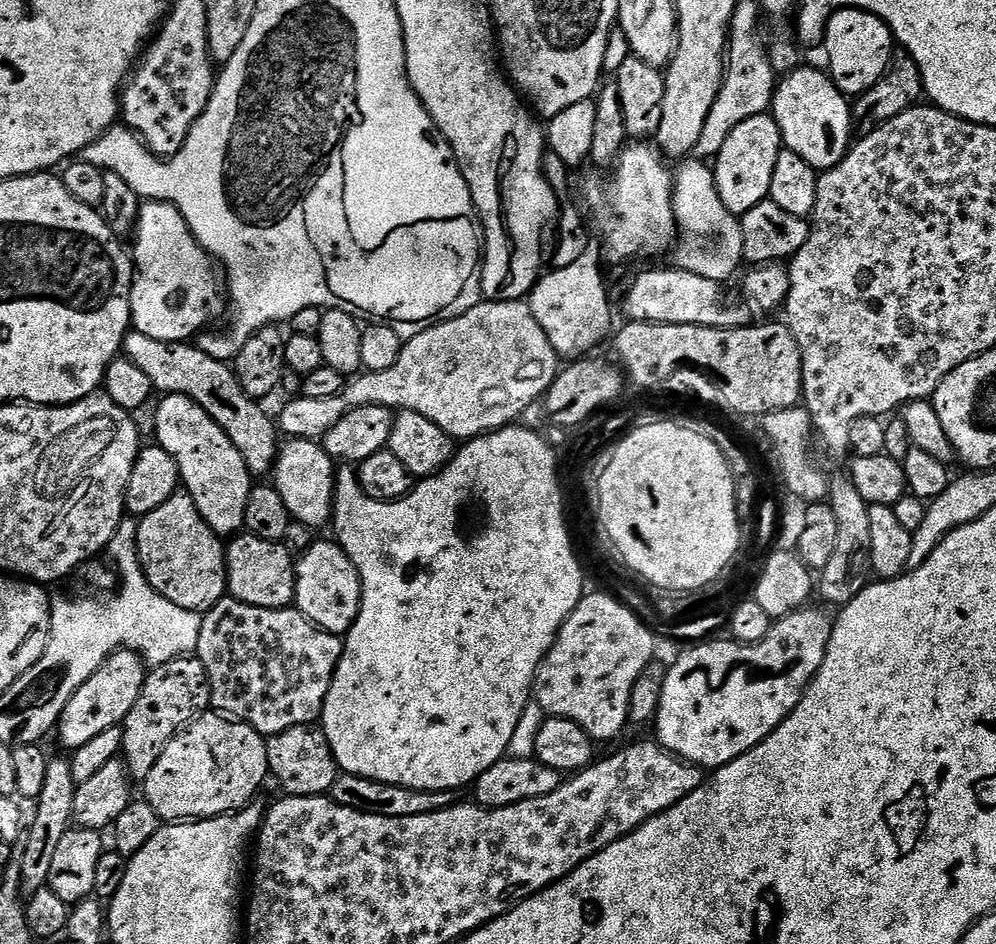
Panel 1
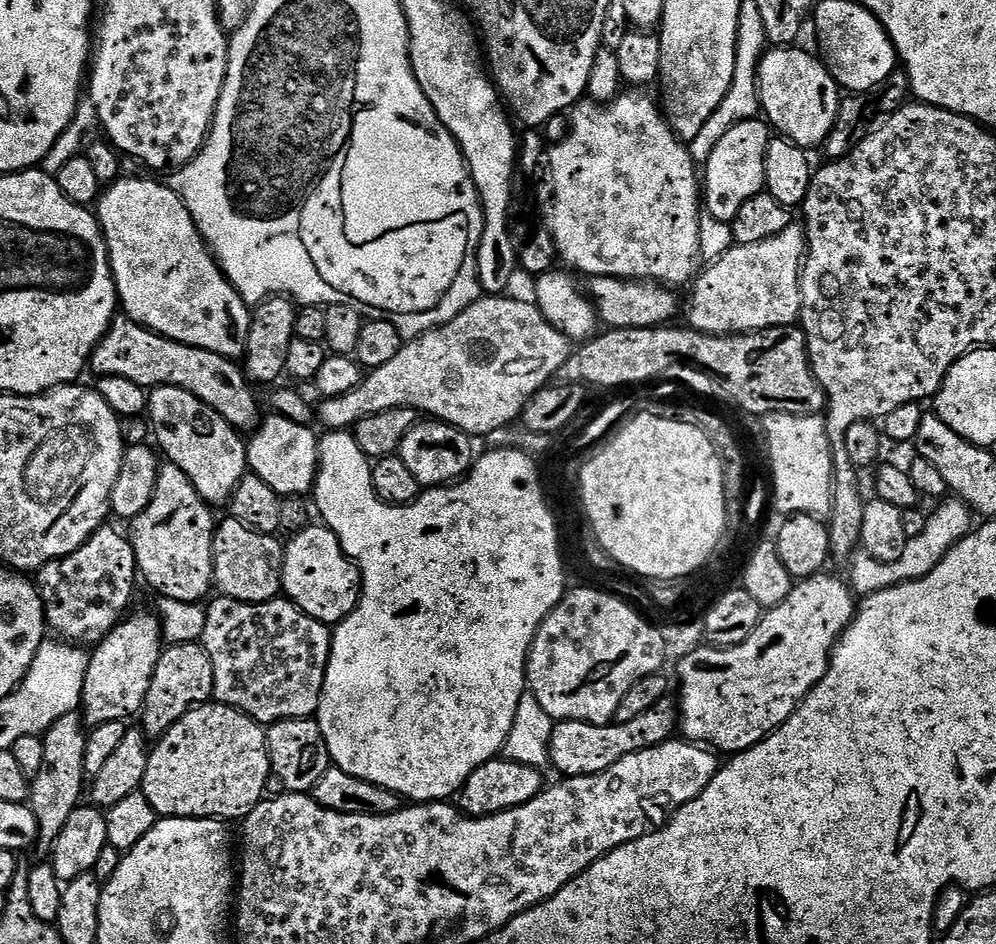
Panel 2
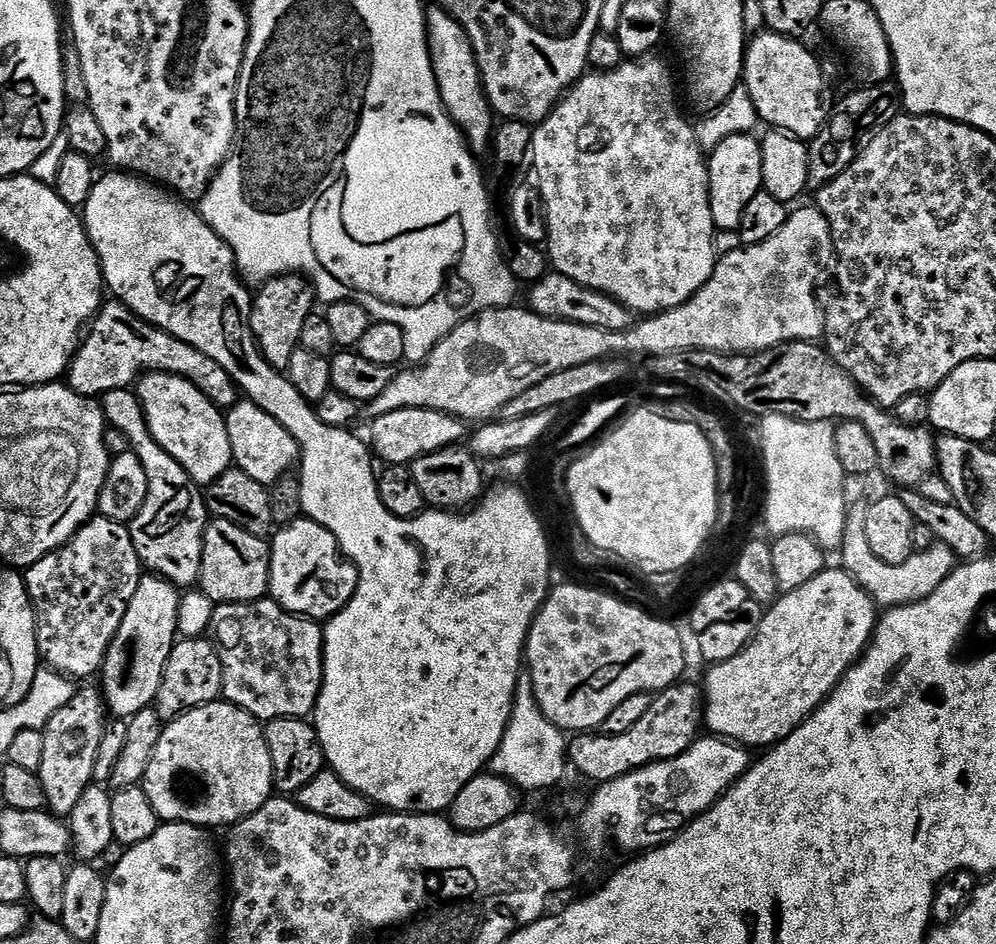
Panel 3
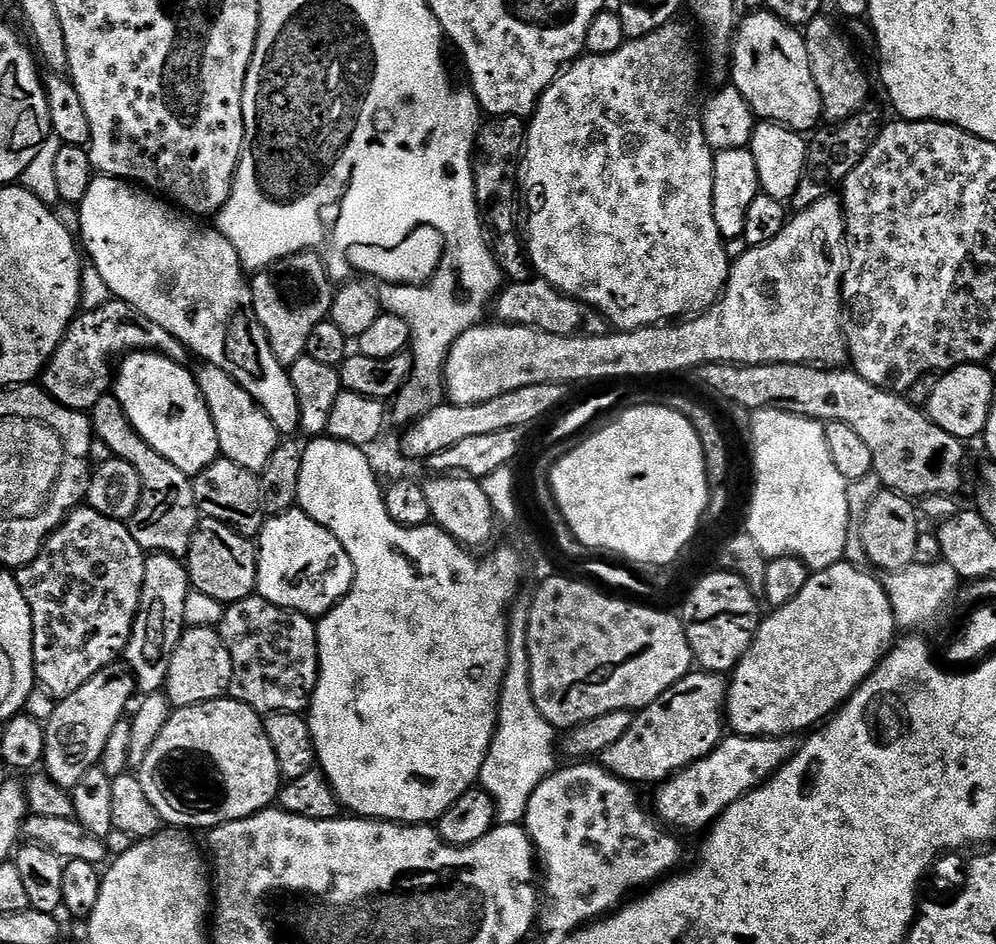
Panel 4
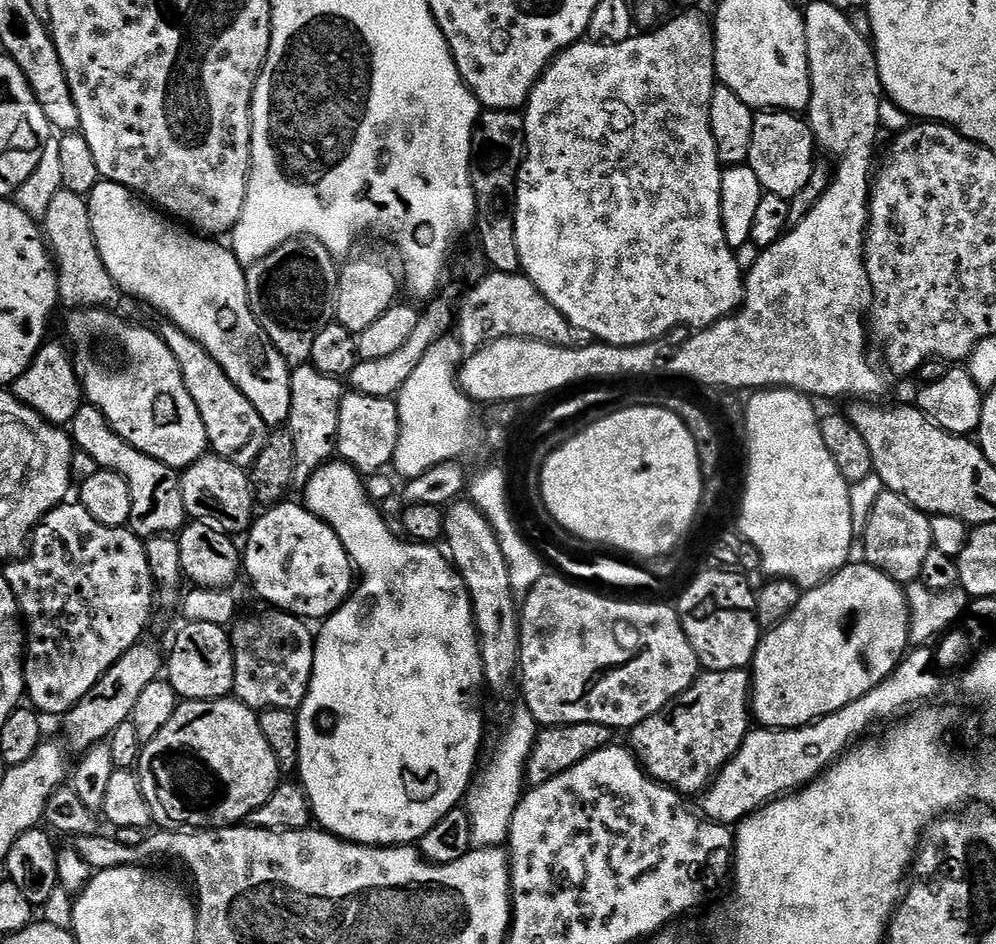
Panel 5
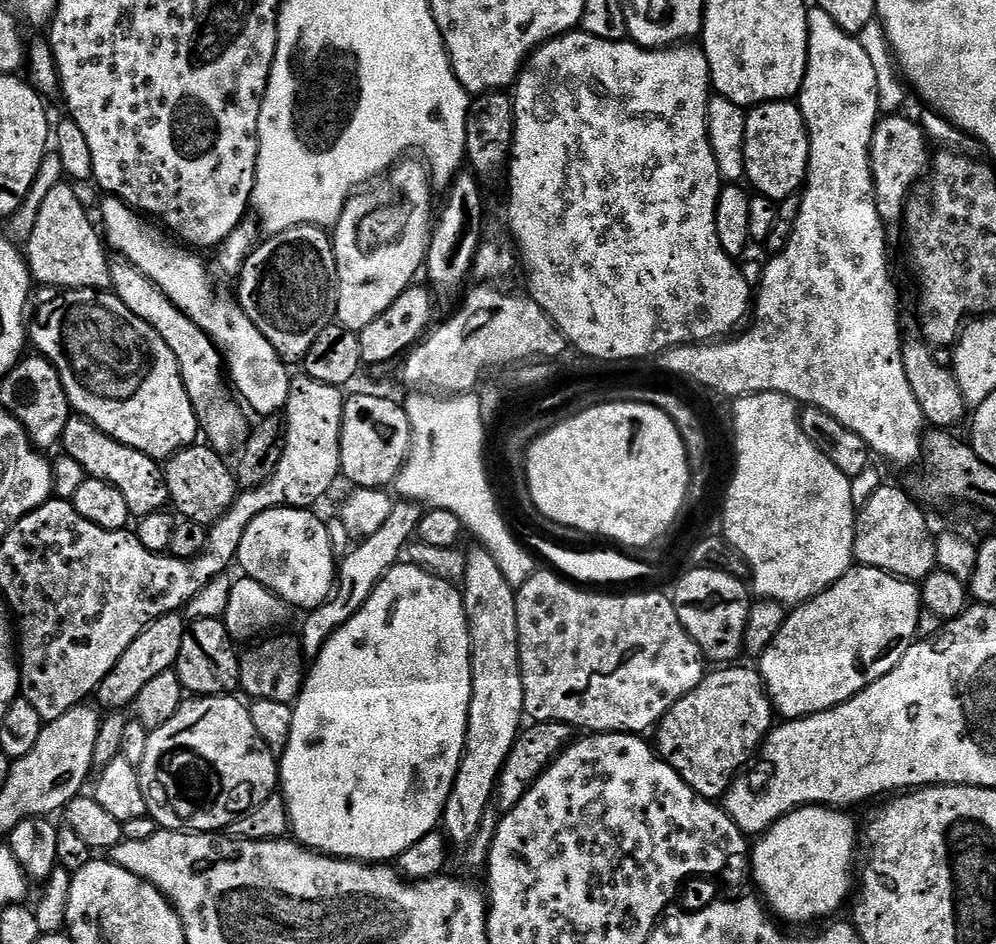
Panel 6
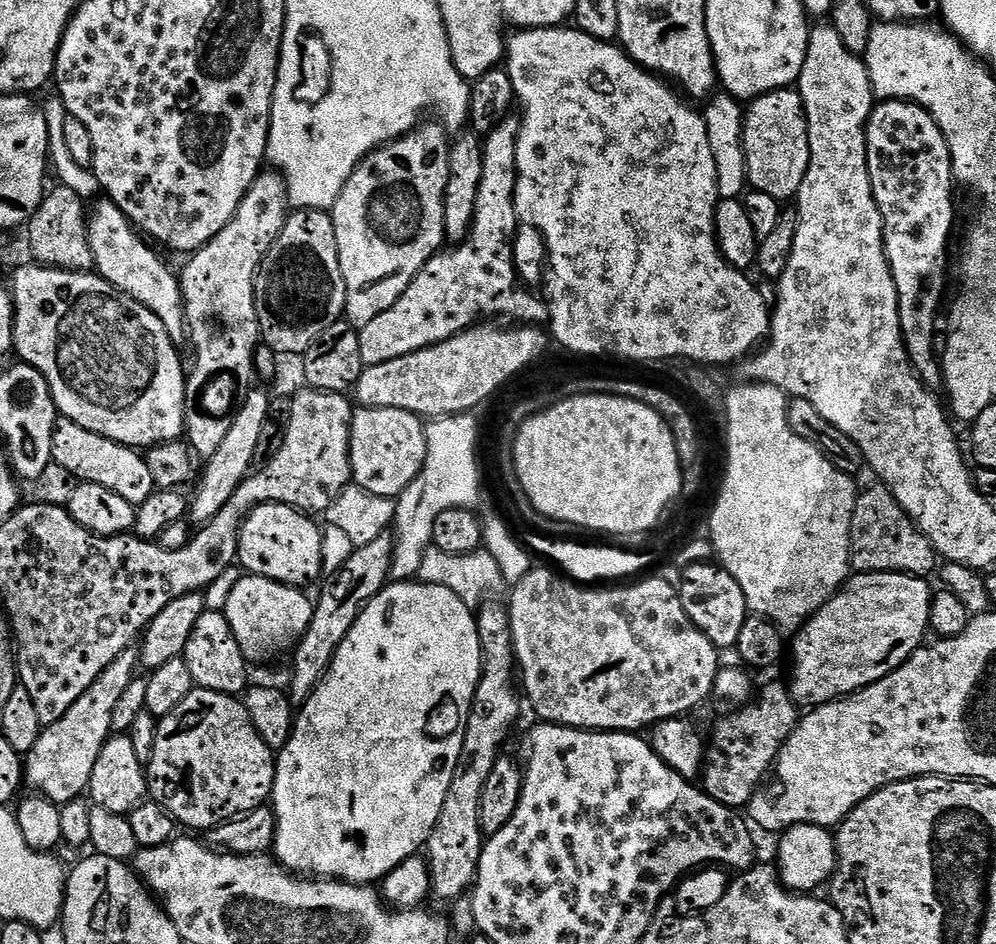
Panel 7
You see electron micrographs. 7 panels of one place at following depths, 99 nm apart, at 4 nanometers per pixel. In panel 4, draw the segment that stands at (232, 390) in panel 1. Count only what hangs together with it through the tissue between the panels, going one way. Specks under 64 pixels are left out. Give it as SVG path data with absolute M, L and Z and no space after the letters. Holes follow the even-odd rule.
M112 298L108 304L101 306L100 309L81 311L72 321L64 336L64 341L58 346L56 353L52 355L50 363L44 367L42 387L63 408L87 413L113 387L114 360L112 364L112 356L120 358L130 352L158 352L161 356L168 356L177 362L183 361L185 359L183 356L186 356L184 345L179 340L175 340L166 330L162 330L162 326L158 326L158 322L150 322L150 318L146 318L146 314L134 310L126 302Z

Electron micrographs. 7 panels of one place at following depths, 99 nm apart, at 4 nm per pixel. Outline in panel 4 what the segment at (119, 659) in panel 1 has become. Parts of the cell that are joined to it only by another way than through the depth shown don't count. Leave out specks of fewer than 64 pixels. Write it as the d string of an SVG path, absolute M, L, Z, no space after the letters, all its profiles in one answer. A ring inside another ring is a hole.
M165 552L145 555L140 605L126 649L126 667L136 677L136 686L141 693L159 692L168 683L170 658L186 627L184 619L189 591L188 569L181 557Z

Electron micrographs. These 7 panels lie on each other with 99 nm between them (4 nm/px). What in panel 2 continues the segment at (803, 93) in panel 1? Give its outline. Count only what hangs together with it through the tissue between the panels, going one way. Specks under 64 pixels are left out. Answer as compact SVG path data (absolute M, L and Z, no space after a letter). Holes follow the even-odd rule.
M772 46L760 59L760 107L763 115L775 131L776 128L780 131L777 133L781 137L791 140L793 144L805 150L819 149L823 145L838 118L842 103L842 89L828 72L824 60L816 56L815 58L810 53L803 52L800 46Z

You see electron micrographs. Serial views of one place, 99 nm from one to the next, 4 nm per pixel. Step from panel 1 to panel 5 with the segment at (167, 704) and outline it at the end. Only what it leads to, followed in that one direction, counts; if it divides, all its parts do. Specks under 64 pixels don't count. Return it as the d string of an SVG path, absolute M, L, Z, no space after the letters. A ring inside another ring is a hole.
M184 622L172 640L172 653L166 656L166 679L174 686L177 696L185 700L222 700L233 695L234 650L232 637L225 626L214 626L214 622Z

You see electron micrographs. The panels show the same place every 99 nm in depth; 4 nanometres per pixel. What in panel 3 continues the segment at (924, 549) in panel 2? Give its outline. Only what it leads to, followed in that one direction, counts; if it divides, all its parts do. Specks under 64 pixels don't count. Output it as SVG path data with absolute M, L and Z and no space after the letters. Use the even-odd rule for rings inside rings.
M860 510L849 511L846 522L844 545L838 550L838 556L844 559L843 571L853 576L865 588L881 609L901 608L903 604L913 604L938 590L942 582L956 569L958 557L947 544L937 542L931 548L921 552L913 551L912 556L901 564L887 564L870 550L870 542L866 542L866 522Z

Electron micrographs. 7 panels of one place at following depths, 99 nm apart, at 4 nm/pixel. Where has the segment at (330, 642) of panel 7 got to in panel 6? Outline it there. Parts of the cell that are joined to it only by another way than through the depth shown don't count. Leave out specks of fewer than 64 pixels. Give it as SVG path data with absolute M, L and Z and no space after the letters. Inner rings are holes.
M397 499L382 528L376 534L361 539L355 547L343 553L336 570L336 585L332 587L332 592L326 598L326 602L322 602L305 615L308 617L304 620L304 629L299 629L298 635L300 643L304 646L305 657L319 656L328 639L343 624L350 622L350 618L354 618L358 610L362 610L370 594L374 594L380 579L396 564L401 563L406 545L417 535L421 515L421 505L415 500Z

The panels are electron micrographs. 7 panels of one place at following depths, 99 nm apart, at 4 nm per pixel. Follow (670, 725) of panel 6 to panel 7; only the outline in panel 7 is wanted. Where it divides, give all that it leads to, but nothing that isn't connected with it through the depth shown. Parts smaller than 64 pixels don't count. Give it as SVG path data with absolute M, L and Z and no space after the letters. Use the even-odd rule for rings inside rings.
M787 683L768 684L764 693L732 710L712 728L712 740L707 741L702 769L704 793L714 802L733 810L747 809L753 796L761 791L764 775L773 771L782 746L796 729L802 715Z

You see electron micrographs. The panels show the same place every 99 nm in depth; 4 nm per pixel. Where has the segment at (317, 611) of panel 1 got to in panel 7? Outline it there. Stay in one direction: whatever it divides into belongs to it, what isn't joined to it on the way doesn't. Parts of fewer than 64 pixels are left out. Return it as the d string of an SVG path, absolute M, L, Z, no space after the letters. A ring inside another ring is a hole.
M259 504L244 519L244 525L240 527L239 567L245 573L270 578L292 588L304 588L312 583L315 585L324 572L322 566L324 534L321 525L316 525L312 520L315 519L311 515L285 504Z

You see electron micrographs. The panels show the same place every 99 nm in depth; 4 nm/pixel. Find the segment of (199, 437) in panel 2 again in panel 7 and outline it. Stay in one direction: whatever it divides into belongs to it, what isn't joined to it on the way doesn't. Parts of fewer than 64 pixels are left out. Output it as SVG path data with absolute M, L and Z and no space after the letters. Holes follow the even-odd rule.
M30 264L29 268L18 269L10 279L14 305L12 343L15 355L46 378L57 413L127 448L147 450L155 444L181 439L186 432L186 368L180 365L177 345L166 334L166 326L146 306L119 292L95 271L71 272Z

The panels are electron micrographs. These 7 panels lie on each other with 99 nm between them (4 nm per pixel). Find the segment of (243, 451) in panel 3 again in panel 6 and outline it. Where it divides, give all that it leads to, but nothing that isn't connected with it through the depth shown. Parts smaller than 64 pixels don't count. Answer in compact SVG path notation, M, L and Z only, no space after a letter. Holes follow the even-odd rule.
M117 259L111 267L111 291L116 293L119 300L126 302L128 309L134 314L138 314L138 318L150 322L150 326L154 326L154 330L158 330L158 334L162 334L162 342L166 342L166 346L170 346L170 350L178 362L180 377L186 386L186 394L196 411L203 439L215 452L221 454L239 453L248 441L250 423L248 424L247 418L244 417L245 409L241 407L237 397L230 391L223 376L226 365L216 343L187 314L178 310L178 306L174 306L172 299L146 274L142 274L142 270L134 267L129 260Z

